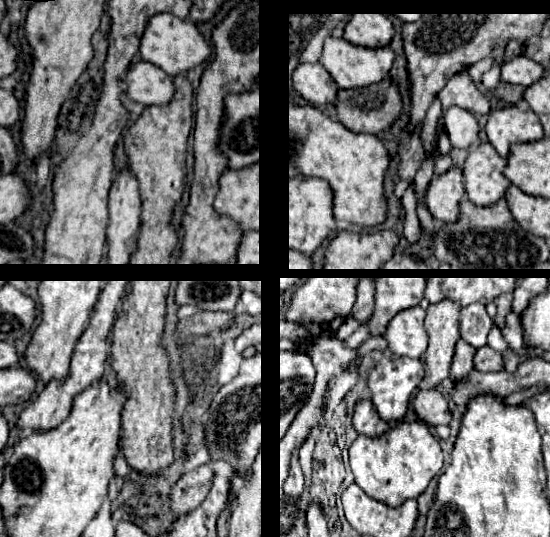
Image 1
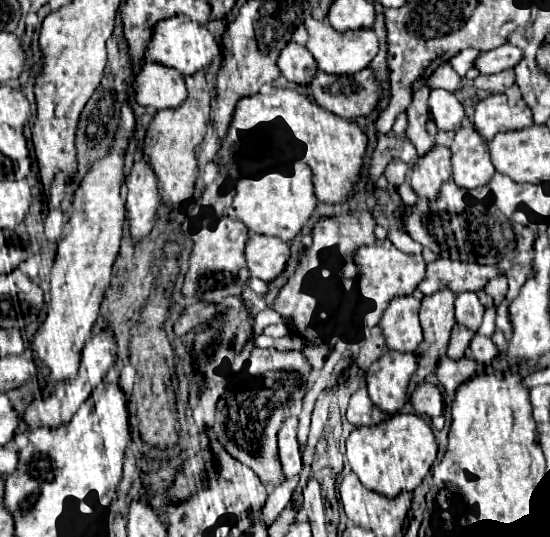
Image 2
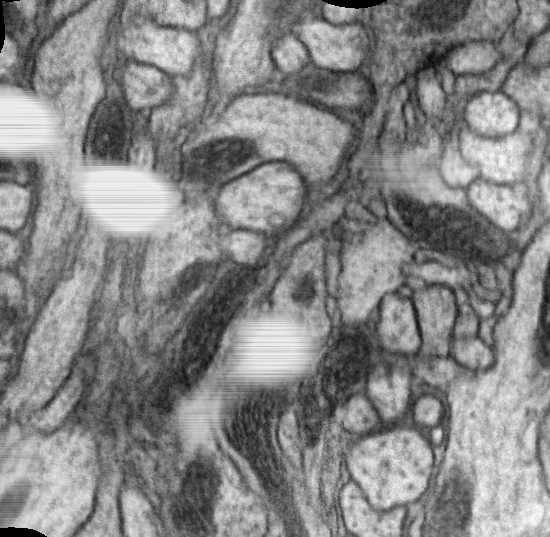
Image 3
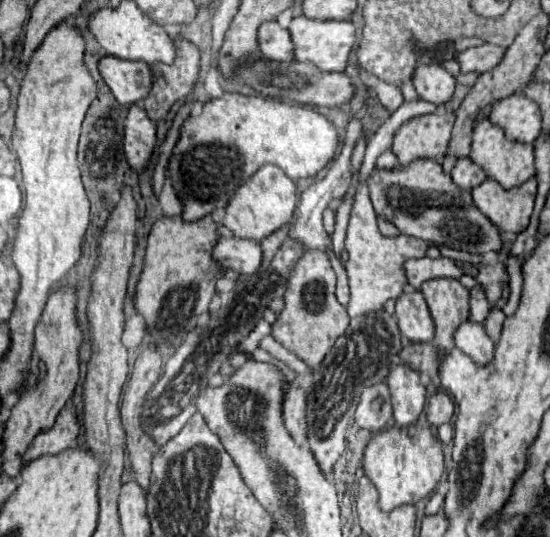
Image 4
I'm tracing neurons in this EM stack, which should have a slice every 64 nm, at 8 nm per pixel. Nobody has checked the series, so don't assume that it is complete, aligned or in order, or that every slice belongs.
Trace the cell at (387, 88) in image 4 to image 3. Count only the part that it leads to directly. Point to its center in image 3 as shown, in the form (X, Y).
(395, 132)

